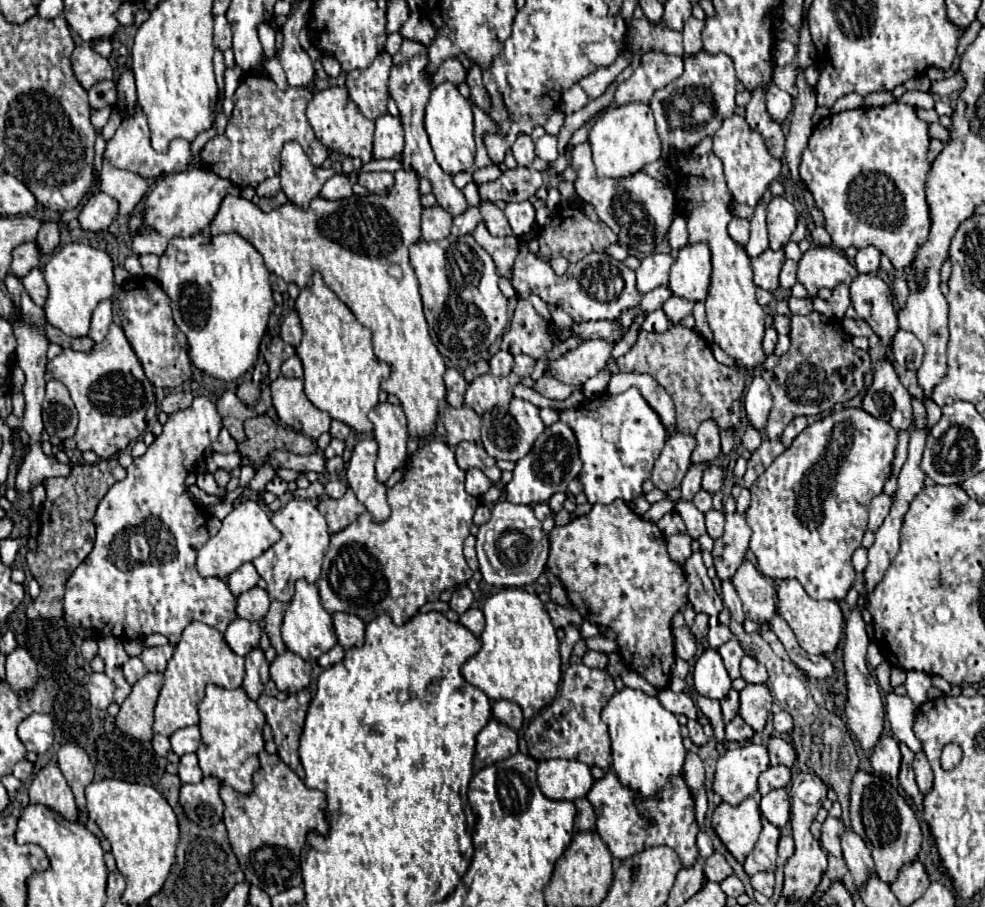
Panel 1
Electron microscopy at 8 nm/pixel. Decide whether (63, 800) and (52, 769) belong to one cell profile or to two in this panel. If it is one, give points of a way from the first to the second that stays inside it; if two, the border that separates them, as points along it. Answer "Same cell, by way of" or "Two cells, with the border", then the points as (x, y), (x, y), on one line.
Same cell, by way of (62, 785)

